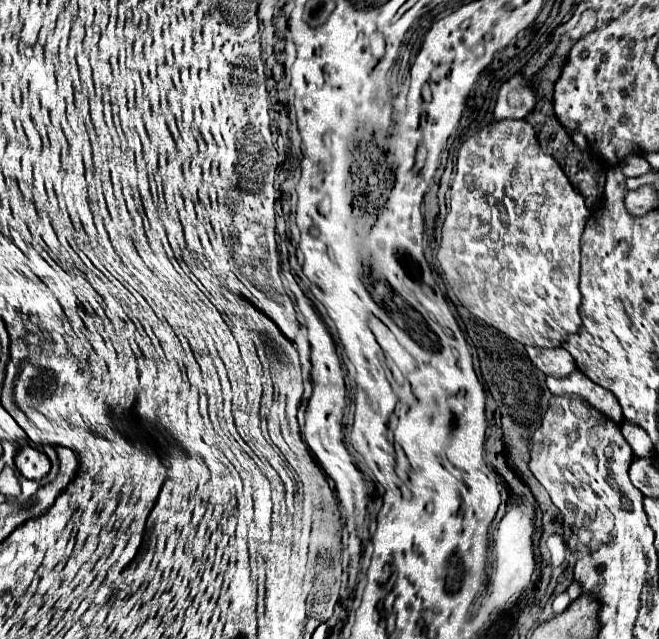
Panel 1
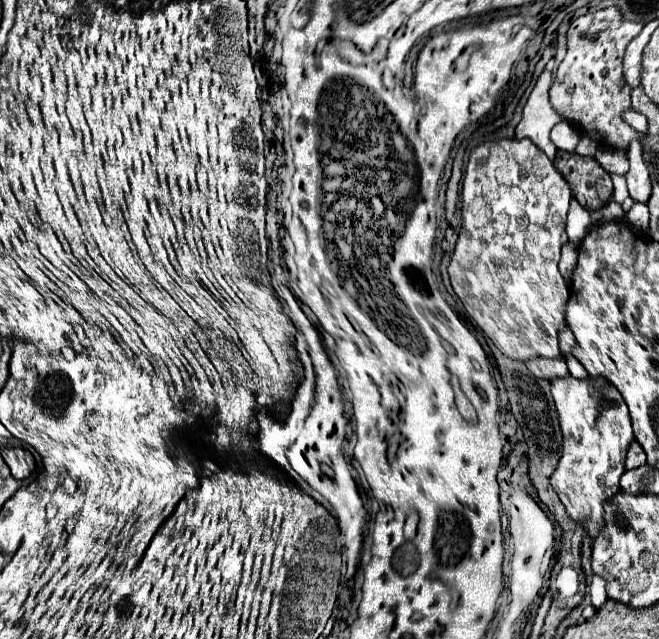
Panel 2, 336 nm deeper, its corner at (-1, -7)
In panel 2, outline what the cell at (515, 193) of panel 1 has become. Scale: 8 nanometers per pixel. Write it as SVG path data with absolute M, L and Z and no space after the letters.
M495 140L481 144L471 152L461 198L463 228L447 270L451 286L467 314L509 358L523 362L537 356L559 358L557 334L567 326L565 306L569 288L557 264L561 246L567 242L565 218L571 202L569 184L531 140Z

